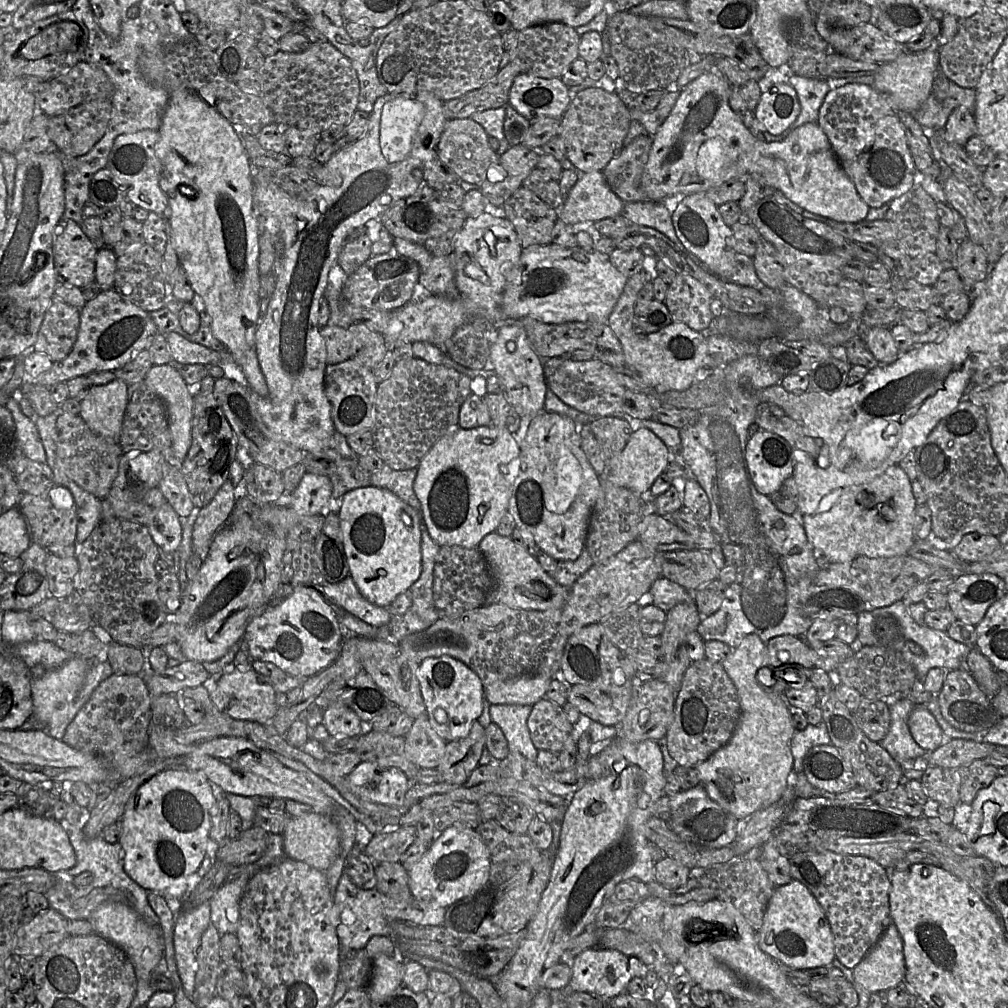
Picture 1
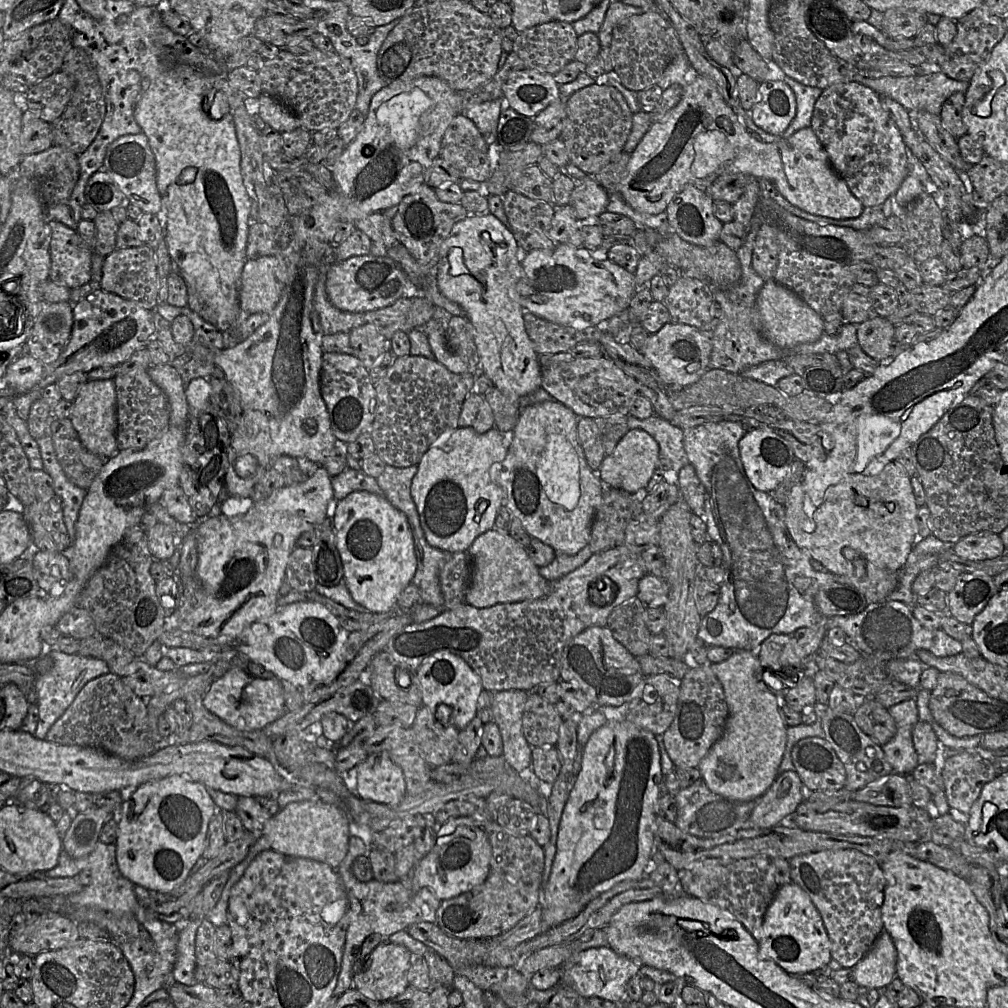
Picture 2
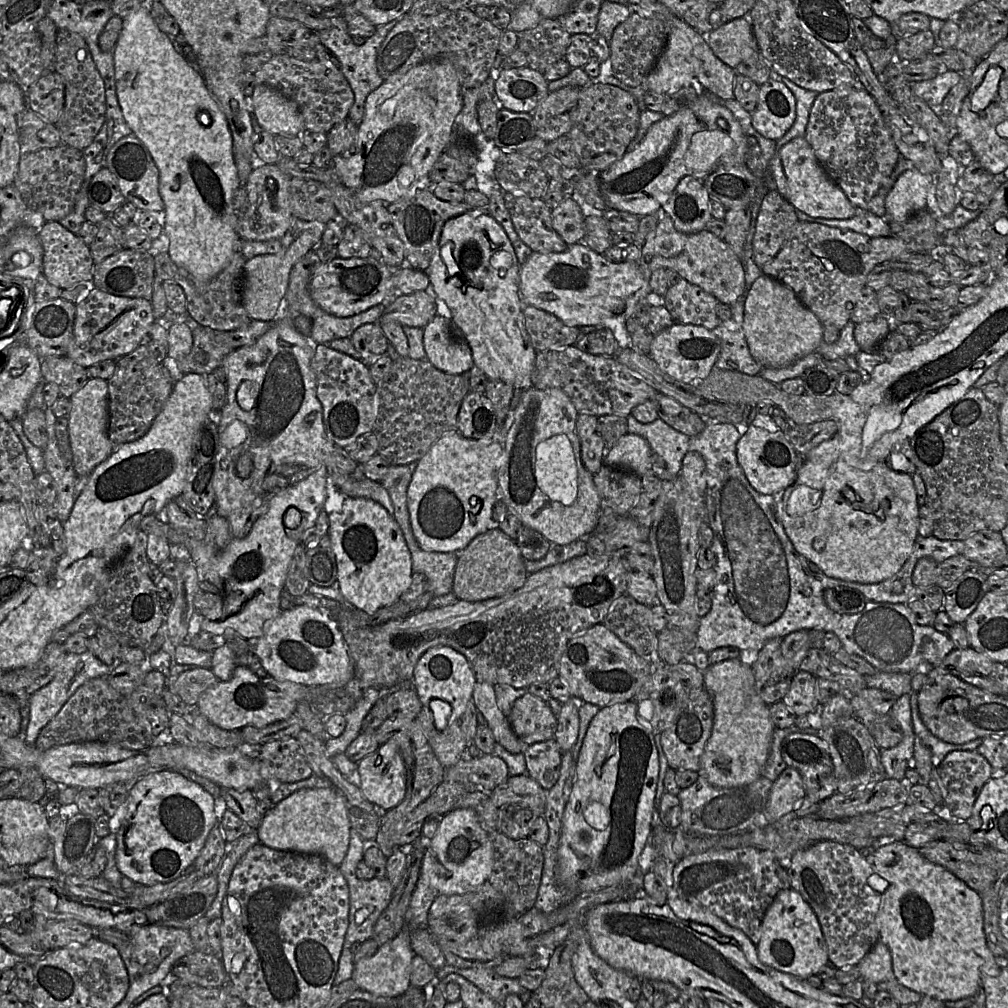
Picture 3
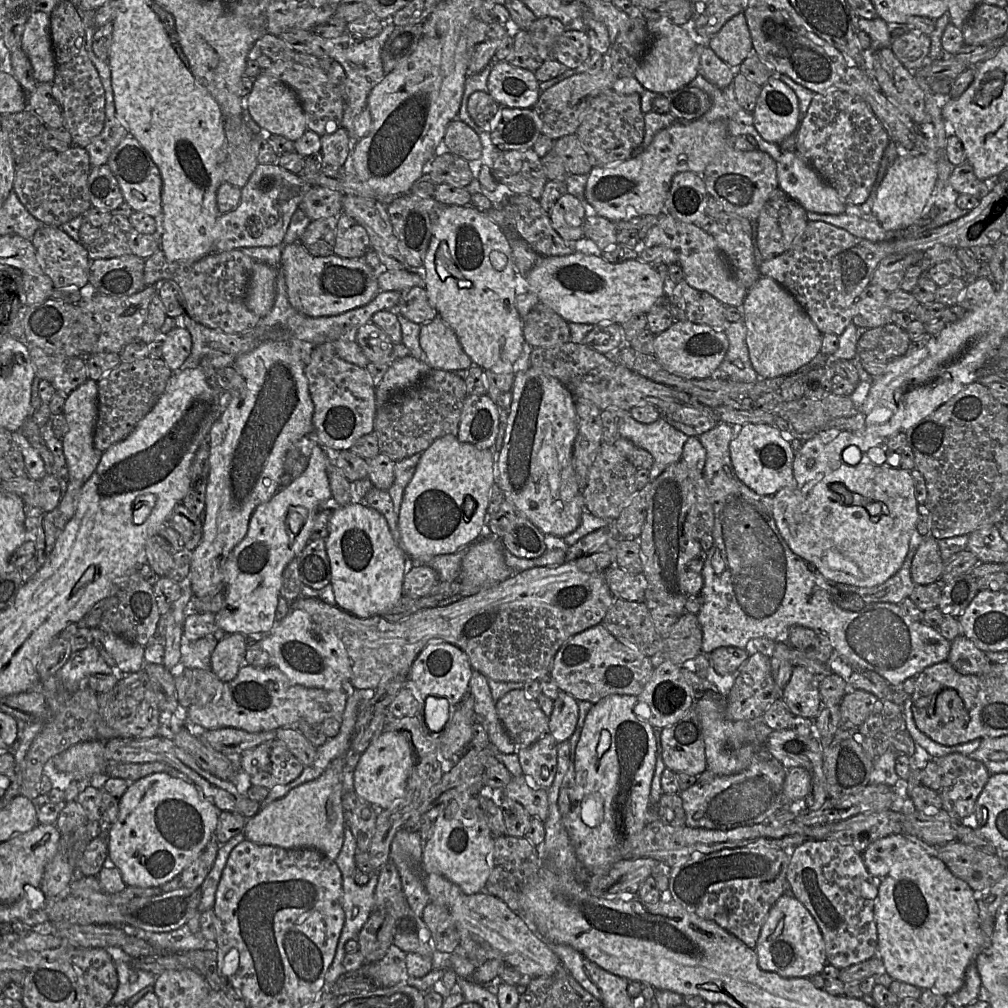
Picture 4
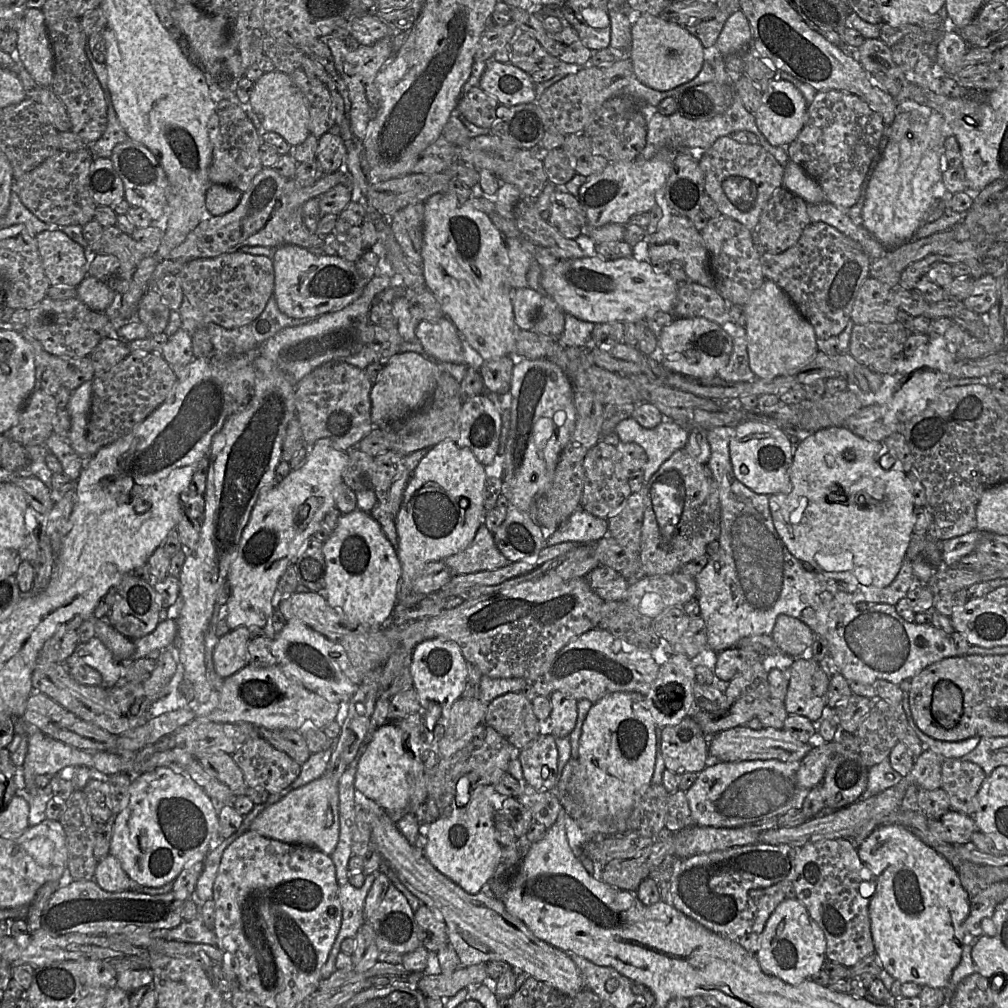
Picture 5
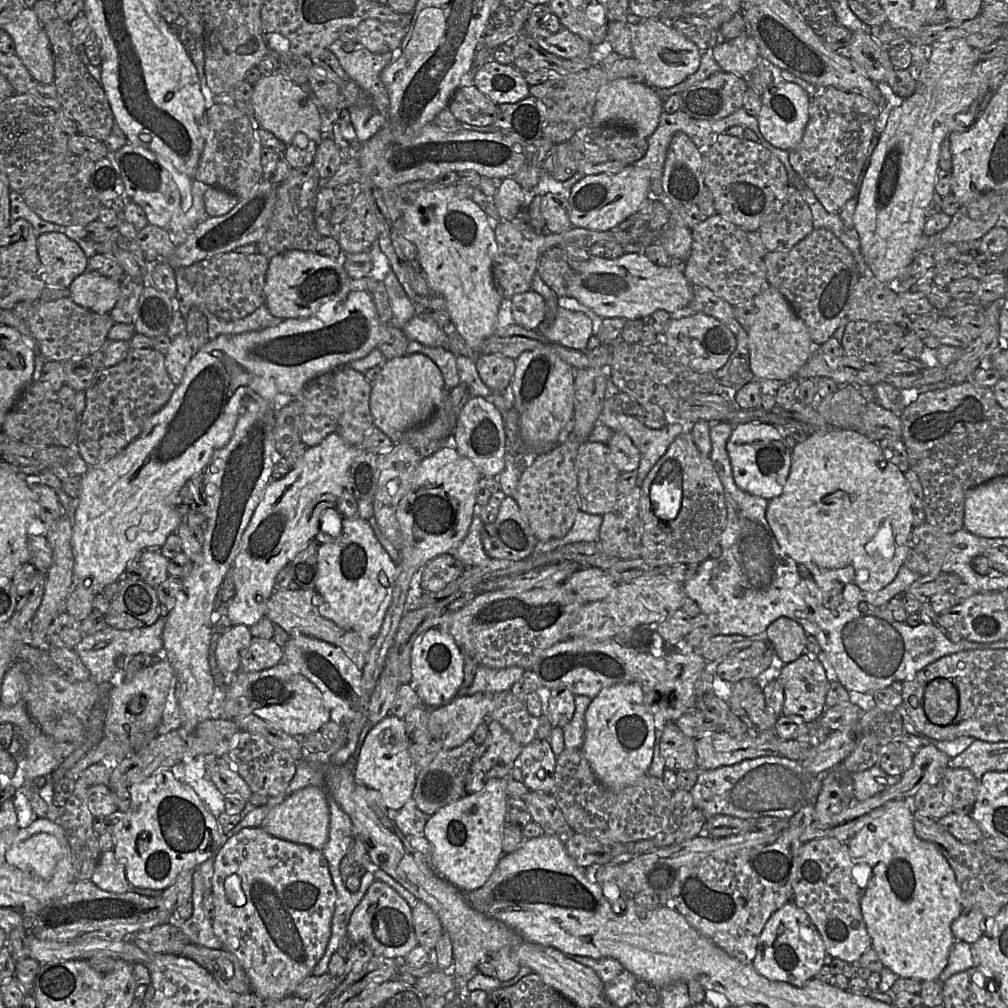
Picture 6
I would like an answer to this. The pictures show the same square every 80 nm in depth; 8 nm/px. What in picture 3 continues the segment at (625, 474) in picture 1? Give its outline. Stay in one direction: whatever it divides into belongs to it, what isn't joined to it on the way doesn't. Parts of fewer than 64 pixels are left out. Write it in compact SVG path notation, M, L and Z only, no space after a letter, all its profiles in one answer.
M626 433L604 456L607 466L632 472L639 477L650 469L652 450L643 437Z

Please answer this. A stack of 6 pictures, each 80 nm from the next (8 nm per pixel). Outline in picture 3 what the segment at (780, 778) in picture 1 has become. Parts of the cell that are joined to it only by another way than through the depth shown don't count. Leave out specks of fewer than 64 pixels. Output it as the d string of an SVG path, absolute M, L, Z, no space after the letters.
M740 658L711 664L704 673L704 687L713 700L714 722L699 773L719 788L748 785L762 776L775 730L770 706L756 692L752 665Z

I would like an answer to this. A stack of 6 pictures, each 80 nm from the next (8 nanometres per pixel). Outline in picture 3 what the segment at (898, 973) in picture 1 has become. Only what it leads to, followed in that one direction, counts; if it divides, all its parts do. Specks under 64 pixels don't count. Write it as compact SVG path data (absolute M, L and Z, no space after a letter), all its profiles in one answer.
M879 939L857 966L861 974L860 980L878 984L895 978L891 952Z

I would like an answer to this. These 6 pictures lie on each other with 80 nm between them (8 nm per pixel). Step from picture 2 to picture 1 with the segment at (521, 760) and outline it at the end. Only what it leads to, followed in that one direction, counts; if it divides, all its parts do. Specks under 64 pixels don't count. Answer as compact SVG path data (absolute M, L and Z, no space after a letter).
M492 704L491 721L503 732L509 753L520 753L527 760L535 761L538 750L532 743L527 719L533 705Z

